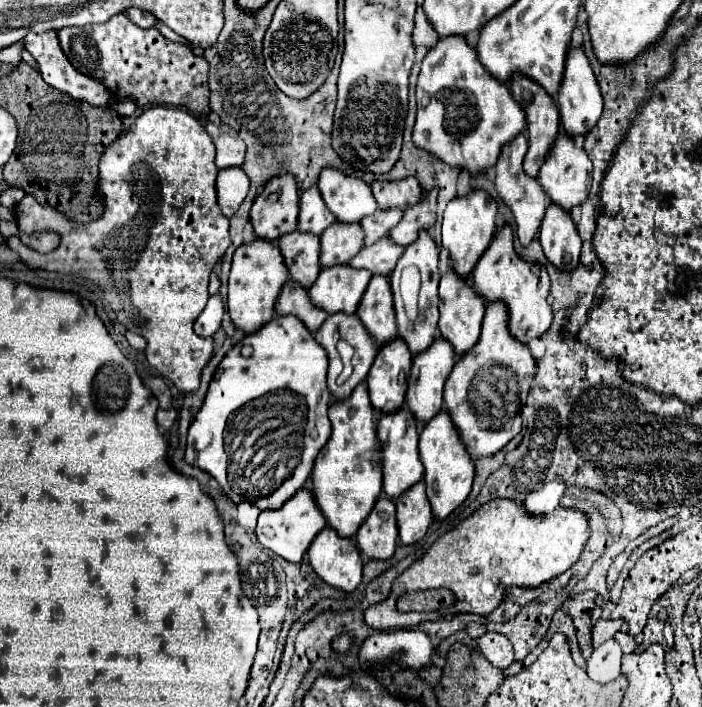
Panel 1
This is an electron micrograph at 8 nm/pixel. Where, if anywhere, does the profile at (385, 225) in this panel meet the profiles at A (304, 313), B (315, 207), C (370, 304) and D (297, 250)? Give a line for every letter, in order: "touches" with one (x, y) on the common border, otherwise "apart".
A: apart
B: apart
C: apart
D: apart

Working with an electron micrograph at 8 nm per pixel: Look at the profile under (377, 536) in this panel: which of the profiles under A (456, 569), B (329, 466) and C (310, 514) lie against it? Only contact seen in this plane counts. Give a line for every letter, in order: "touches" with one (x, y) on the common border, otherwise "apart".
A: apart
B: touches (367, 516)
C: apart

